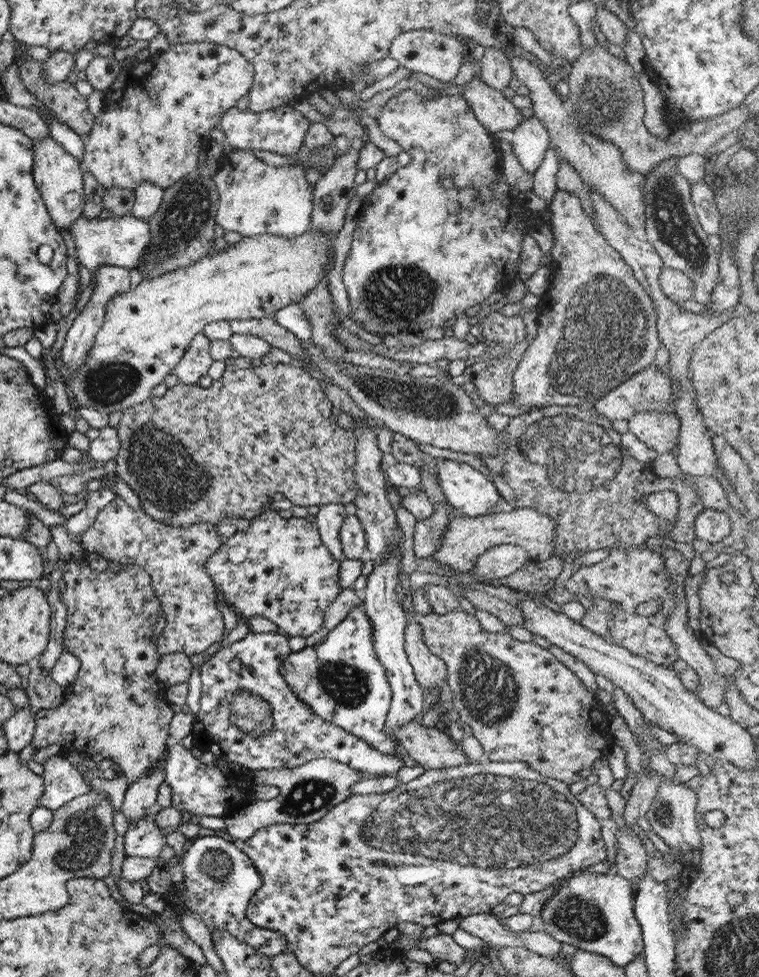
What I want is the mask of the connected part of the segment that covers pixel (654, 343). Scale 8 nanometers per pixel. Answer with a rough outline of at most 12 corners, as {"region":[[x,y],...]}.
{"region":[[555,189],[553,281],[510,403],[590,407],[653,363],[654,305]]}

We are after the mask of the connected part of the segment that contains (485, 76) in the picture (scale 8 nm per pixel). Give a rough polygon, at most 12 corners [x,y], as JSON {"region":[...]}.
{"region":[[488,46],[476,66],[479,78],[501,91],[512,79],[503,48]]}

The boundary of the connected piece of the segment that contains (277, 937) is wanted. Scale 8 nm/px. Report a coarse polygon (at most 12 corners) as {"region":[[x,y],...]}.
{"region":[[216,835],[192,839],[183,906],[211,940],[227,931],[267,958],[282,934],[244,915],[261,879],[242,850]]}

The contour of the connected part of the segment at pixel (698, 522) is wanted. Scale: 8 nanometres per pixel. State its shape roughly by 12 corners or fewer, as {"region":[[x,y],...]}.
{"region":[[704,508],[694,534],[716,547],[732,527],[725,512]]}

